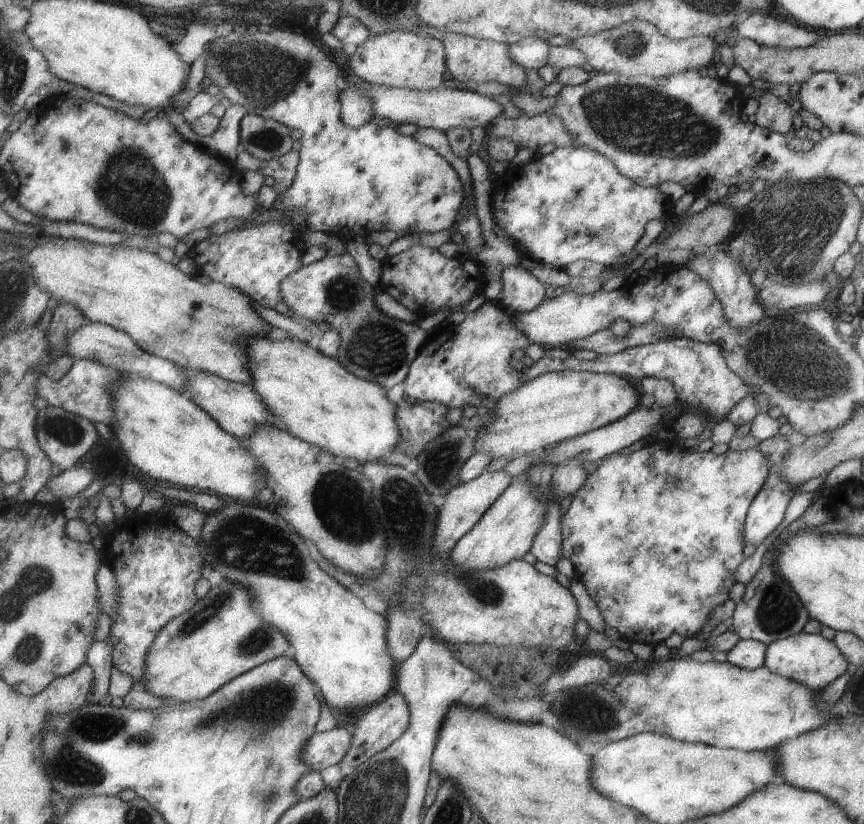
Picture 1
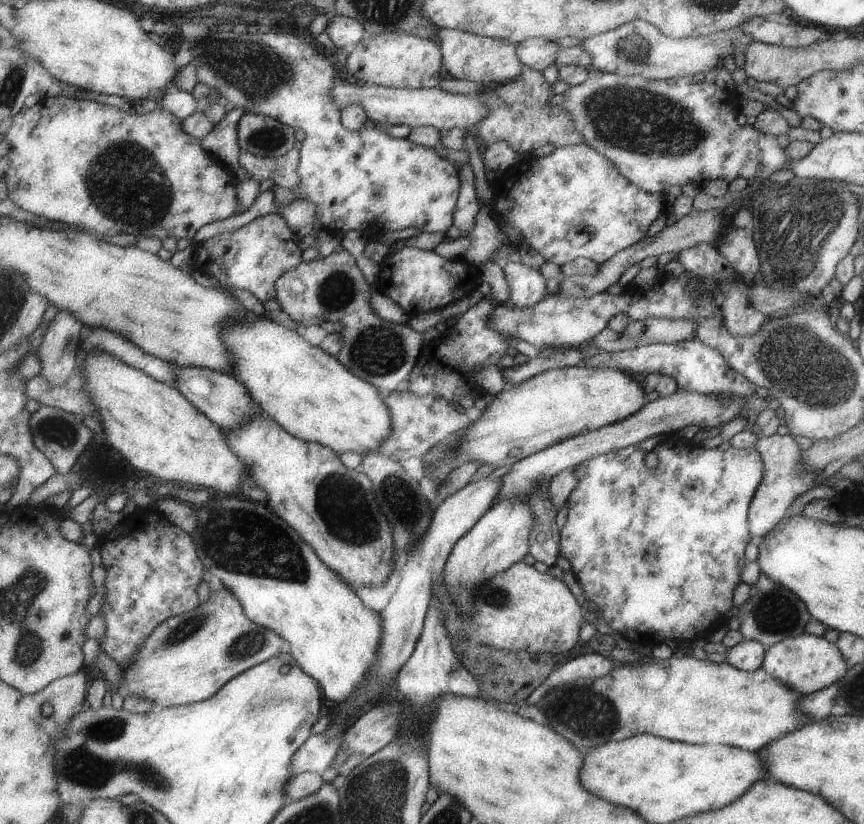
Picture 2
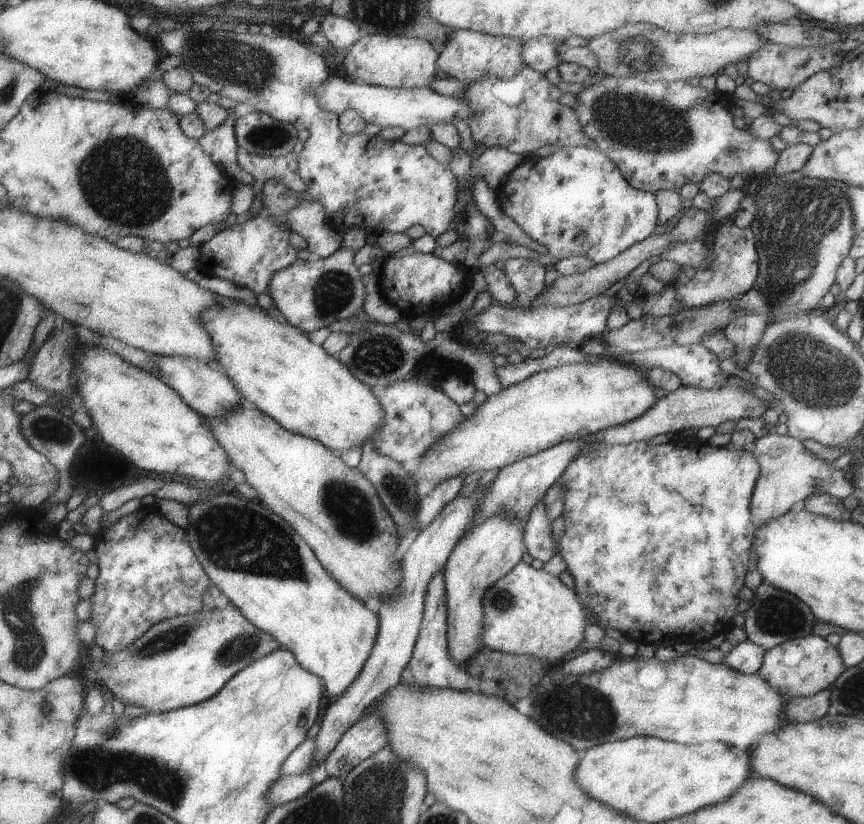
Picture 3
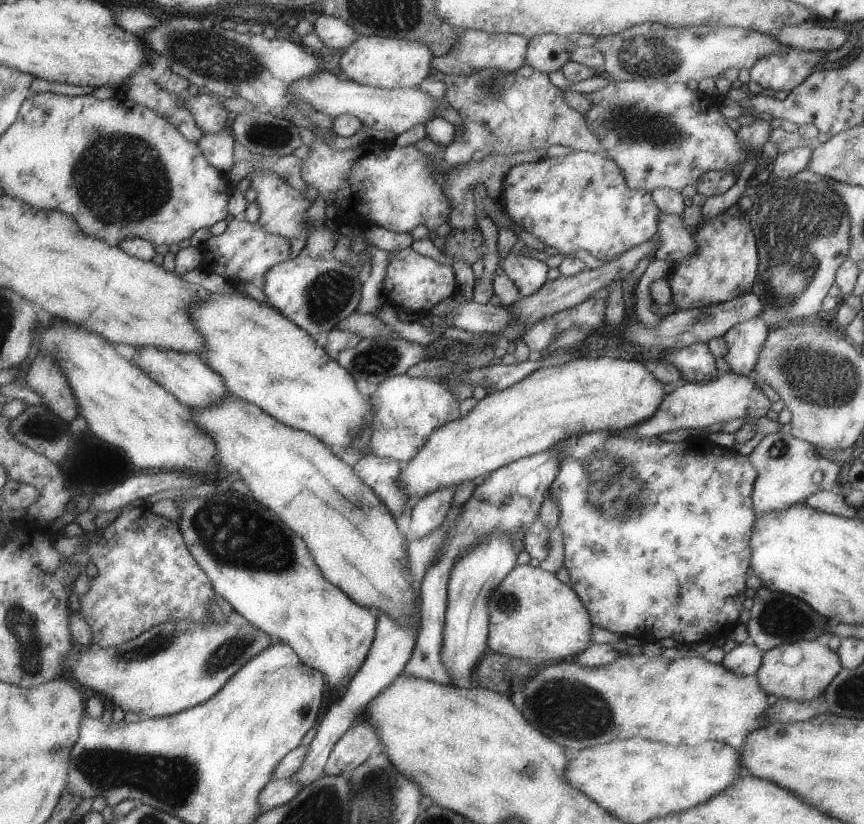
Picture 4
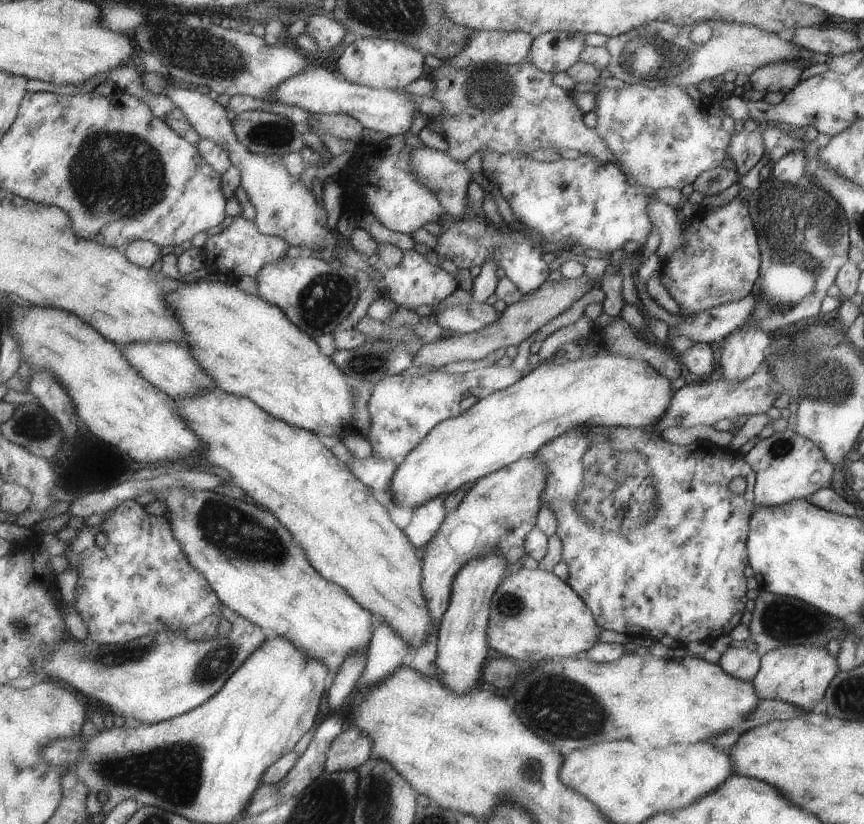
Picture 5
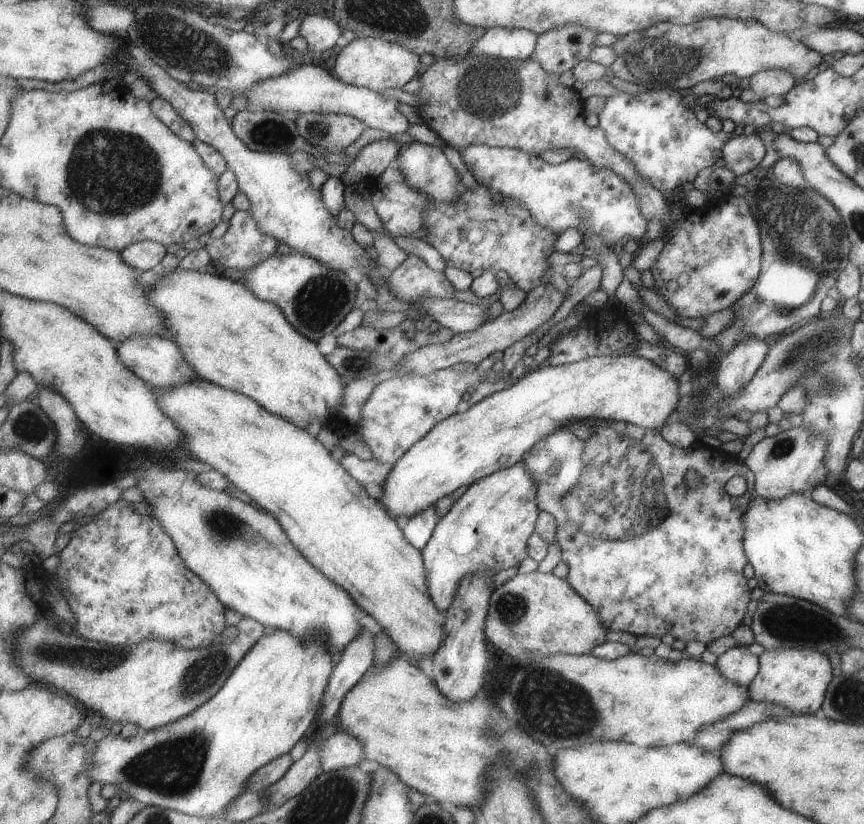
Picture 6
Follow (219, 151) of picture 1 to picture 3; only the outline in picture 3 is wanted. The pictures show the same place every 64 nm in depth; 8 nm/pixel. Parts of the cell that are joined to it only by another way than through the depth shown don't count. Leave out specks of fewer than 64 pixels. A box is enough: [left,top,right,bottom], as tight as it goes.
[204,114,254,186]

